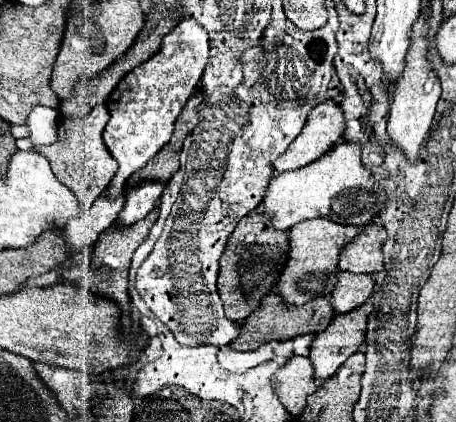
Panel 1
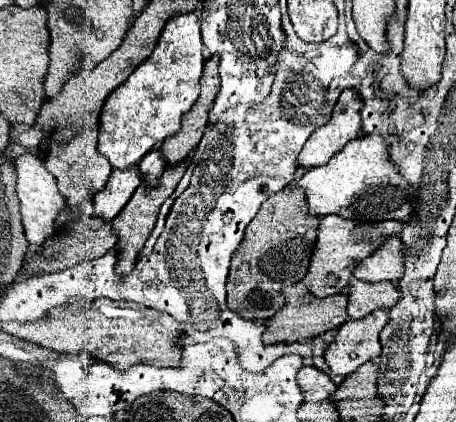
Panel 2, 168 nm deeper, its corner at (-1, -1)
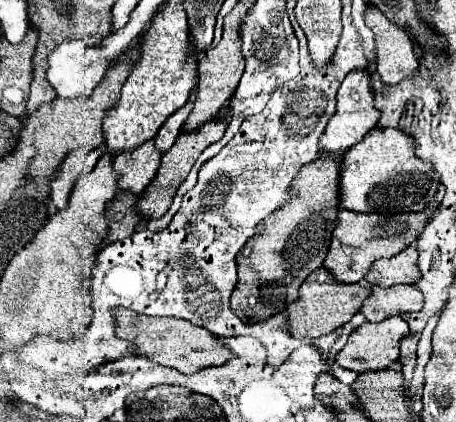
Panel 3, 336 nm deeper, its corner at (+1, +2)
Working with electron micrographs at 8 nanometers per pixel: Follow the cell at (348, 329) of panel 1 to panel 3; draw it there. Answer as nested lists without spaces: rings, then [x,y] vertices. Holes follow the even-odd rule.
[[[391,316],[383,322],[371,324],[365,322],[363,326],[359,326],[347,340],[345,348],[337,354],[337,364],[347,368],[347,370],[355,370],[355,372],[369,372],[369,370],[385,370],[389,368],[393,362],[399,360],[399,344],[401,340],[409,334],[409,326],[401,316]]]

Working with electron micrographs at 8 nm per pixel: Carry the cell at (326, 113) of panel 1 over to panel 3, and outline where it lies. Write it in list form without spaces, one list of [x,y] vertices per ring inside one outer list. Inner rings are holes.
[[[353,70],[351,74],[345,76],[339,92],[337,92],[337,112],[329,120],[323,136],[321,136],[321,150],[325,152],[345,152],[351,146],[359,144],[369,130],[377,126],[381,118],[381,112],[375,108],[375,98],[373,98],[373,88],[371,88],[371,78],[367,70]]]

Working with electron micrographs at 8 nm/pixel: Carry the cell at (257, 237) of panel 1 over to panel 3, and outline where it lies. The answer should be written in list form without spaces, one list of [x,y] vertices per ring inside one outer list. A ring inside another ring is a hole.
[[[321,154],[317,160],[305,164],[301,168],[301,174],[295,178],[295,186],[291,190],[291,198],[287,204],[279,210],[275,210],[269,218],[265,218],[259,226],[253,238],[239,250],[237,254],[237,272],[239,282],[231,294],[231,310],[245,322],[255,324],[263,322],[279,312],[285,312],[291,302],[299,298],[299,286],[305,282],[305,278],[323,266],[323,260],[329,252],[331,234],[337,224],[339,214],[339,160],[343,154]]]

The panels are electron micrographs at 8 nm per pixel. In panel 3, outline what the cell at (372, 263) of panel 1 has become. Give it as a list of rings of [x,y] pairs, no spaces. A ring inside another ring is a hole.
[[[409,246],[393,258],[381,258],[373,264],[373,270],[365,276],[369,284],[377,286],[395,286],[395,284],[415,284],[421,274],[417,268],[417,248]]]

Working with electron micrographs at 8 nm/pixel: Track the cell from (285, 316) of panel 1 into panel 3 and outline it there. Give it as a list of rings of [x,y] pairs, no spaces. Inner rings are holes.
[[[319,268],[301,286],[301,296],[297,302],[293,302],[289,312],[289,332],[295,338],[317,338],[331,334],[345,322],[349,322],[363,306],[363,300],[369,296],[369,288],[363,288],[361,284],[341,284],[333,278],[333,274],[327,268]]]

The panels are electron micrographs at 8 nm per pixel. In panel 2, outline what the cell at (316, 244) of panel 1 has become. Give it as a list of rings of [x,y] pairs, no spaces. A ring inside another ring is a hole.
[[[323,215],[319,219],[317,227],[317,241],[311,255],[309,269],[303,277],[303,285],[309,287],[309,291],[315,297],[329,297],[335,293],[343,293],[343,289],[349,285],[349,279],[353,277],[353,267],[365,259],[369,253],[377,249],[385,241],[385,237],[397,235],[401,231],[401,221],[353,221],[353,219],[341,219],[337,215]]]

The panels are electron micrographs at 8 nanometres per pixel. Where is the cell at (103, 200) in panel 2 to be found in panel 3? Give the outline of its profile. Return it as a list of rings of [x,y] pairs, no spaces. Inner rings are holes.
[[[153,140],[143,142],[143,146],[137,146],[127,154],[117,154],[113,166],[121,174],[119,188],[135,194],[143,192],[153,182],[161,164],[161,156],[163,152],[155,150]]]

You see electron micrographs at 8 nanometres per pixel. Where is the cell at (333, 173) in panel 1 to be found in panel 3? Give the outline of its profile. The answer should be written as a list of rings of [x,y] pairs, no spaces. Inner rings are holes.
[[[375,128],[343,156],[339,206],[353,212],[419,212],[435,200],[439,184],[439,174],[433,166],[415,156],[415,140],[411,134],[399,128]]]

